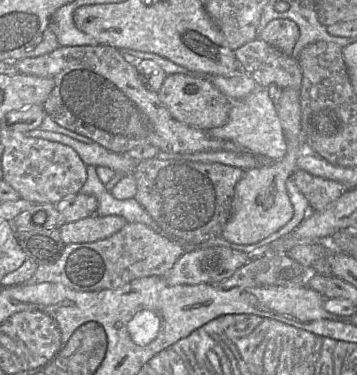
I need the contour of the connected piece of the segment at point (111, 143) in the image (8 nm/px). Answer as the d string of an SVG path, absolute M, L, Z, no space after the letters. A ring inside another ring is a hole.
M97 44L95 46L85 45L85 46L59 46L57 49L51 53L41 55L38 57L23 58L16 61L19 73L26 75L34 75L38 77L49 77L55 82L55 86L50 93L49 97L43 104L43 108L46 114L53 118L53 120L60 126L73 131L77 134L83 135L90 138L93 142L105 147L108 150L117 153L127 153L129 150L144 146L152 145L157 147L161 153L196 153L205 151L217 151L217 150L243 150L237 146L234 142L216 139L210 136L205 130L197 129L195 127L186 125L182 122L175 120L167 110L167 108L159 100L158 93L150 90L140 79L135 66L129 64L121 55L120 51L109 45Z

